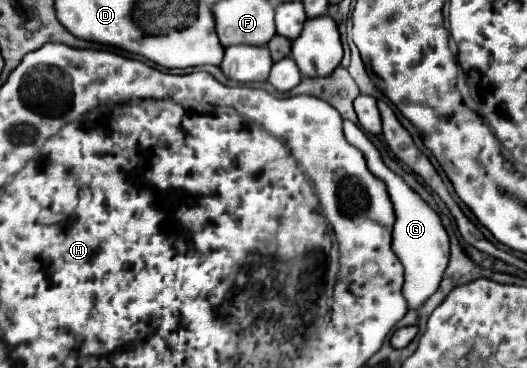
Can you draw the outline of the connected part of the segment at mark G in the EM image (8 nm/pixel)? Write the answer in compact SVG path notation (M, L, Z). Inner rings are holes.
M351 120L343 122L343 130L345 130L345 138L349 144L353 144L355 148L359 148L367 160L367 168L385 182L393 208L395 208L395 226L393 226L393 250L399 256L403 268L405 268L405 284L403 284L403 296L407 300L409 310L419 310L425 300L429 296L435 294L435 290L439 288L439 282L443 278L443 272L447 268L449 262L449 236L441 224L441 218L431 210L431 206L419 196L415 194L405 182L403 178L399 178L395 172L391 172L383 160L379 150L371 144L371 140L363 134L363 130L353 124Z

